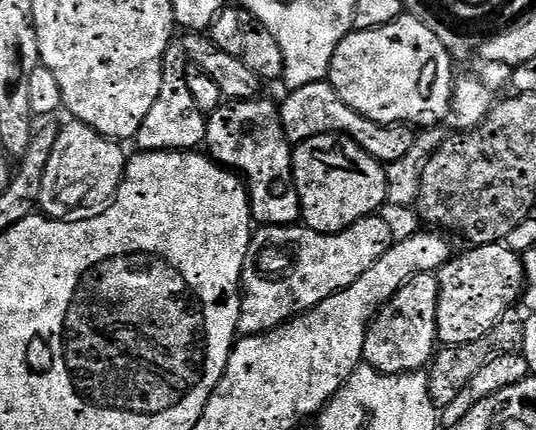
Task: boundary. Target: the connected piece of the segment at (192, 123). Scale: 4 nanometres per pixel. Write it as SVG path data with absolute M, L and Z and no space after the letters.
M179 42L170 44L165 55L163 66L163 86L159 90L159 98L155 98L155 106L143 118L143 126L139 126L135 137L136 147L143 152L188 152L197 150L205 142L206 113L195 106L195 98L187 87L187 70L190 62L183 46Z

